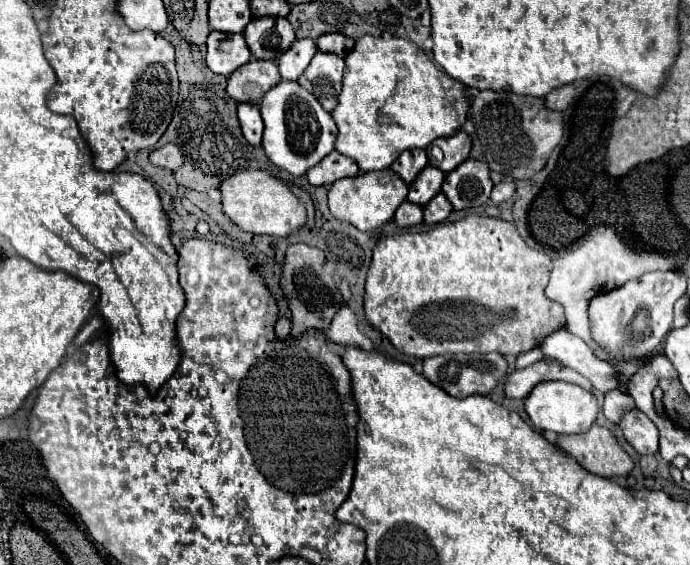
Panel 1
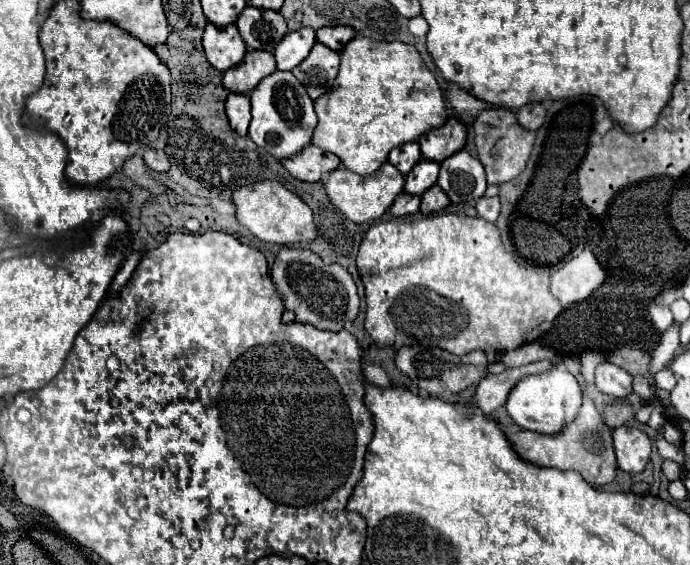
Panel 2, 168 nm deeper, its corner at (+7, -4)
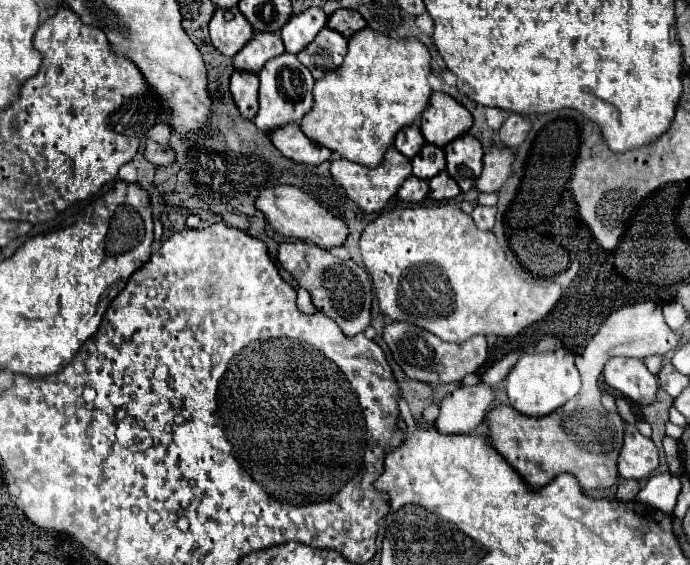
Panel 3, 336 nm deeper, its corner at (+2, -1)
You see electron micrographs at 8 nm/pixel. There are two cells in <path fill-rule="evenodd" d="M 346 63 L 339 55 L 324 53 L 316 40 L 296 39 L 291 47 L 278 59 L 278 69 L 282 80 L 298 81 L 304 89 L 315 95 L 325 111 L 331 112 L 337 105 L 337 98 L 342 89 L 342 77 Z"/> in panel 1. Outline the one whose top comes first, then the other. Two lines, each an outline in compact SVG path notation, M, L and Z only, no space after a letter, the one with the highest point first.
M296 39L278 59L278 69L282 80L298 81L317 51L320 49L316 40Z
M317 51L298 82L315 95L325 111L331 112L338 103L345 66L344 58L339 55Z

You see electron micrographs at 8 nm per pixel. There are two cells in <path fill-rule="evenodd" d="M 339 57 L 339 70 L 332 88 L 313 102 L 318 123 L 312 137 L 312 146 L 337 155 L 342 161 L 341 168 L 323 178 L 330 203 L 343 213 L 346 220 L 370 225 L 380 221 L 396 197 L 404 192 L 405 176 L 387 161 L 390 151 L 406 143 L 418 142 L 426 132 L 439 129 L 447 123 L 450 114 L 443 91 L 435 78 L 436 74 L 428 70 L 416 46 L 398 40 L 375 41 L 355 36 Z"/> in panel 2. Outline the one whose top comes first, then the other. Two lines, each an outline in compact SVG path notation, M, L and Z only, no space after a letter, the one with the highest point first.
M355 36L339 57L339 70L332 88L313 102L318 123L312 137L312 146L337 155L343 168L358 175L372 175L387 161L392 149L418 142L426 132L439 129L447 123L450 114L443 91L435 78L436 74L428 70L416 46L398 40L375 41Z
M385 161L378 171L372 175L363 176L349 171L343 167L326 174L323 178L323 185L328 200L333 207L341 211L346 220L357 224L369 224L381 220L382 215L389 211L389 207L396 200L400 193L404 192L405 176L396 170L389 161Z

